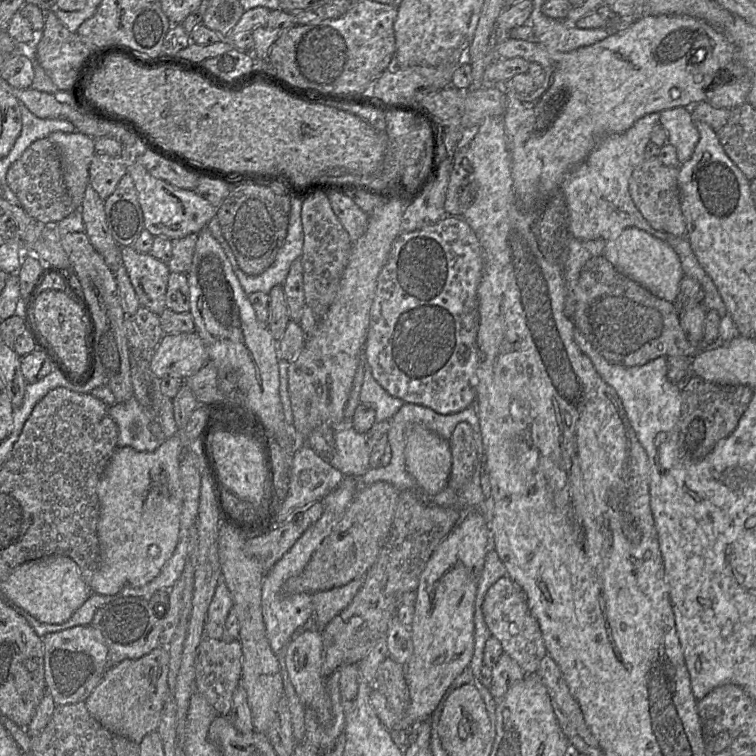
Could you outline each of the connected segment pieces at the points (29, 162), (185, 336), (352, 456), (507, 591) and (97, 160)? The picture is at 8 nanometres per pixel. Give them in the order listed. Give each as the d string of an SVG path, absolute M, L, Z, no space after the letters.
M48 138L34 141L22 153L21 157L8 169L6 181L25 212L38 221L57 223L75 210L64 182L60 152Z
M196 331L164 334L150 354L150 368L157 379L178 377L187 379L197 373L210 356Z
M345 421L334 429L335 453L329 463L344 477L361 477L369 469L371 448L368 447L366 434L358 433Z
M509 576L501 577L486 592L482 610L491 636L500 641L503 652L514 659L525 674L535 673L541 659L547 655L547 649L539 623L530 613L523 589Z
M95 153L89 165L89 184L105 200L114 192L126 173L127 166L121 157Z

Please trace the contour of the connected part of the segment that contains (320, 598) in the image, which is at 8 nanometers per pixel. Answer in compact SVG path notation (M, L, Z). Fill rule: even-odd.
M359 577L343 586L313 593L313 620L317 626L324 627L340 614L351 603L363 583L364 577Z

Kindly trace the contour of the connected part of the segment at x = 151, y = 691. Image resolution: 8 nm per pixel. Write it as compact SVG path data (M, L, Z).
M157 647L138 659L124 659L107 669L99 684L84 701L90 715L110 732L140 743L145 735L156 731L168 695L170 654L167 647Z

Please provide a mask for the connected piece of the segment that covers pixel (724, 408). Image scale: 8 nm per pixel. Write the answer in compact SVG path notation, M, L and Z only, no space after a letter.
M691 376L681 386L679 448L691 460L701 460L737 427L754 389L746 385L720 385Z

